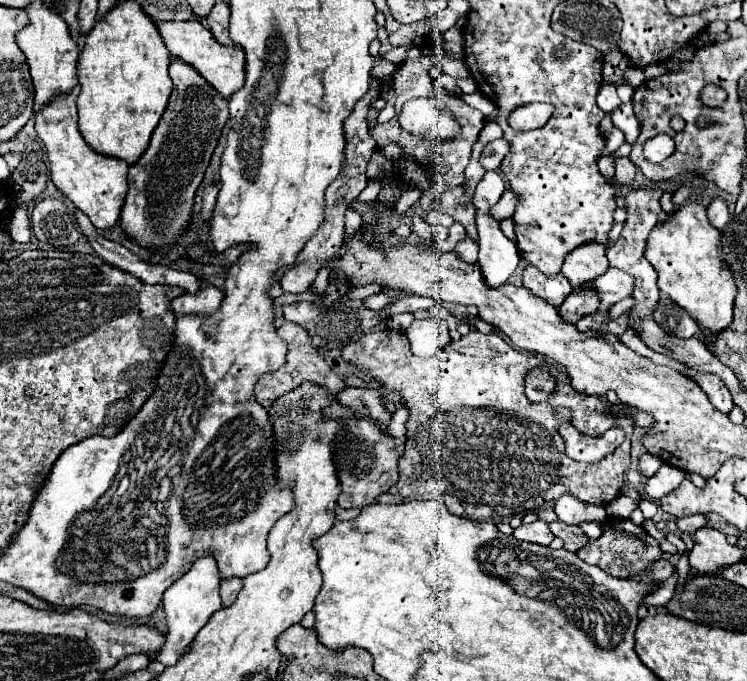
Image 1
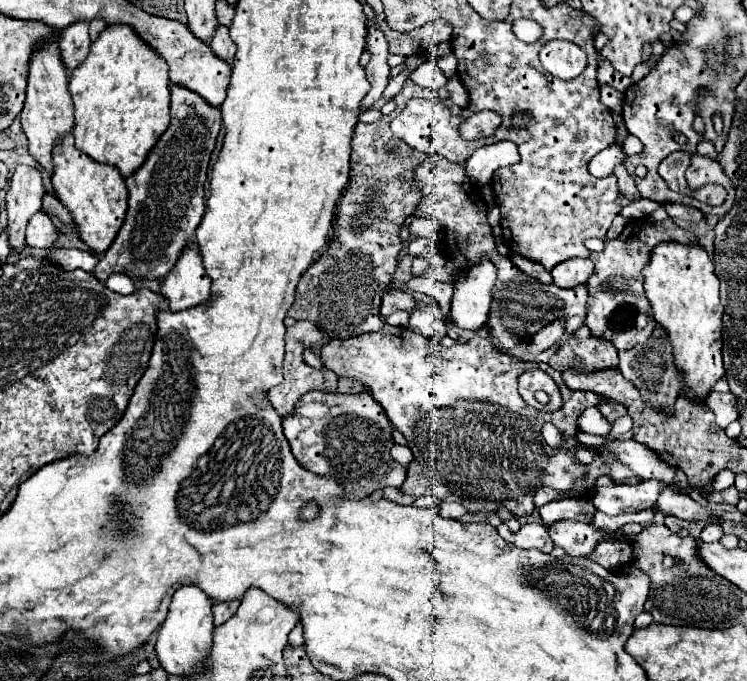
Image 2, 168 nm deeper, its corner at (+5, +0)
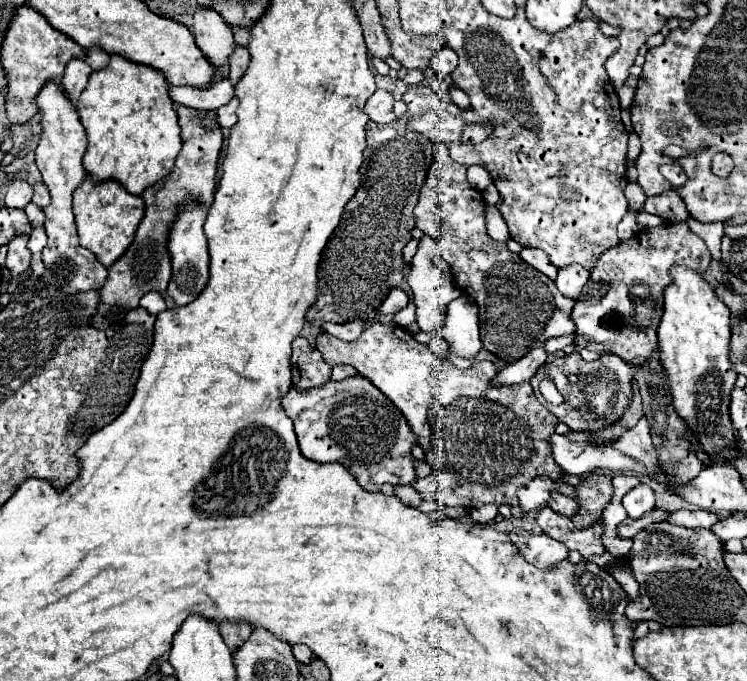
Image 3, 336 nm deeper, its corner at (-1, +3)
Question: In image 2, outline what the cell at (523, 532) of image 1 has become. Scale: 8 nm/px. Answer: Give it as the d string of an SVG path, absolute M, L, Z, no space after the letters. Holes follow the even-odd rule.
M534 522L524 524L516 534L512 534L506 524L500 524L496 530L506 542L510 542L510 544L514 544L518 548L536 548L536 550L540 550L544 554L550 554L552 548L554 548L554 542L550 540L548 530L542 524L534 524Z

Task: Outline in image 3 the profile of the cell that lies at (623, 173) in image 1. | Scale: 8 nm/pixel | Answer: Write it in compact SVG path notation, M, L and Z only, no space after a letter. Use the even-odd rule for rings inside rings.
M628 181L626 187L624 187L624 193L626 193L626 199L628 199L630 209L632 209L632 211L642 211L644 201L646 201L646 193L640 189L640 185Z

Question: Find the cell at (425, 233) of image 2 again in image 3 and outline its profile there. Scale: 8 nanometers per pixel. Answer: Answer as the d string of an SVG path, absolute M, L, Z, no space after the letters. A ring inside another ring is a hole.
M424 235L420 239L416 255L412 257L412 269L410 269L410 275L408 275L408 285L412 287L412 293L414 293L412 301L416 305L416 323L422 331L442 329L444 323L446 323L446 315L442 313L442 307L446 307L452 299L456 299L462 293L462 289L456 285L456 281L452 281L452 277L444 275L434 265L434 259L438 259L438 255L440 255L438 241L432 239L430 235Z

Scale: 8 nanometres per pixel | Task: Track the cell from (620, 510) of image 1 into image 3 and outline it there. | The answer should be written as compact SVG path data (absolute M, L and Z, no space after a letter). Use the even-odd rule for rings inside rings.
M640 483L638 487L634 487L632 491L628 491L622 497L622 505L624 505L628 517L634 517L634 519L640 519L644 513L652 511L654 503L656 503L654 491L644 483Z

